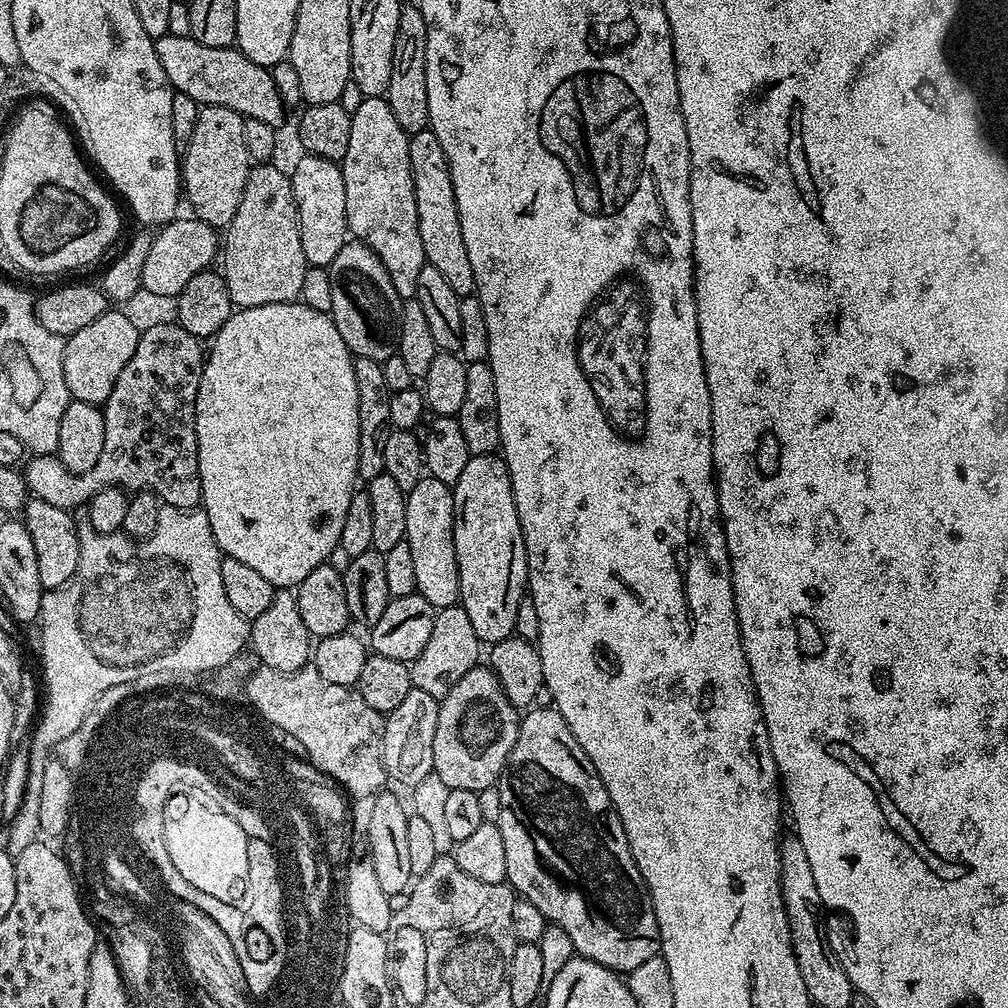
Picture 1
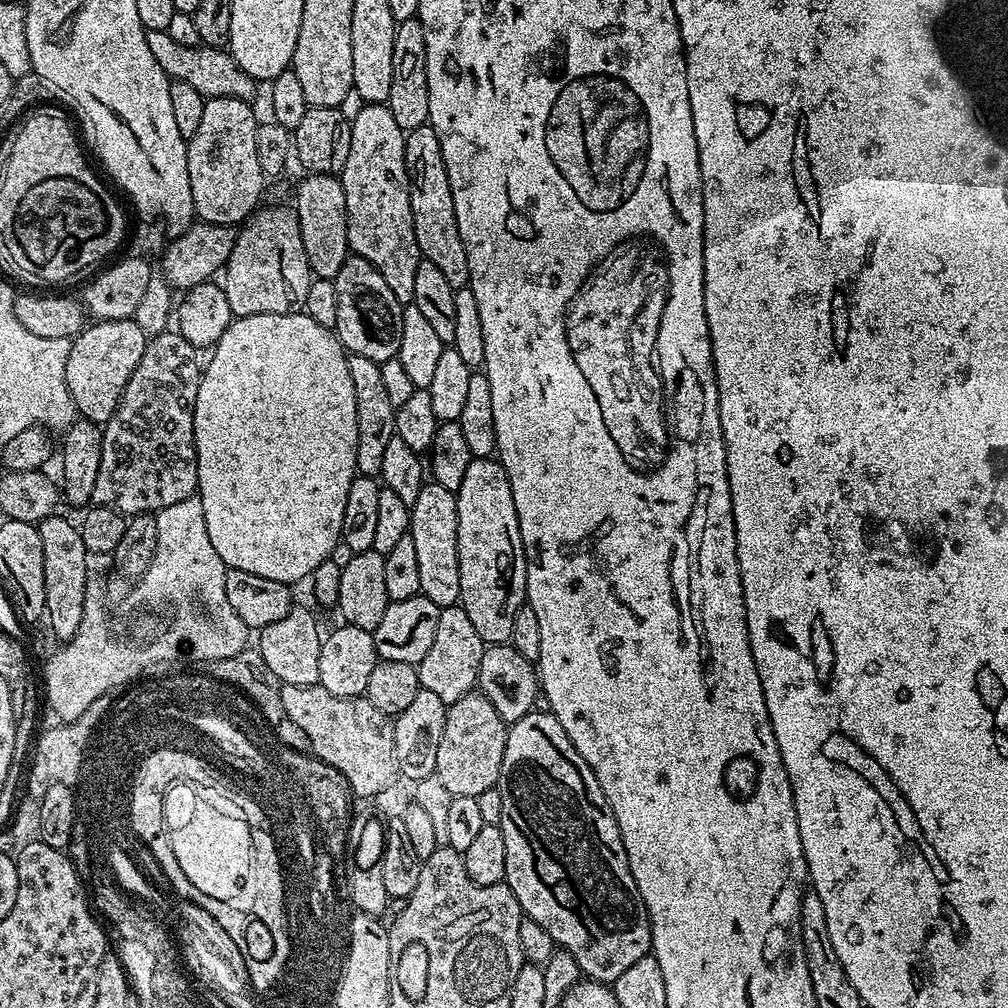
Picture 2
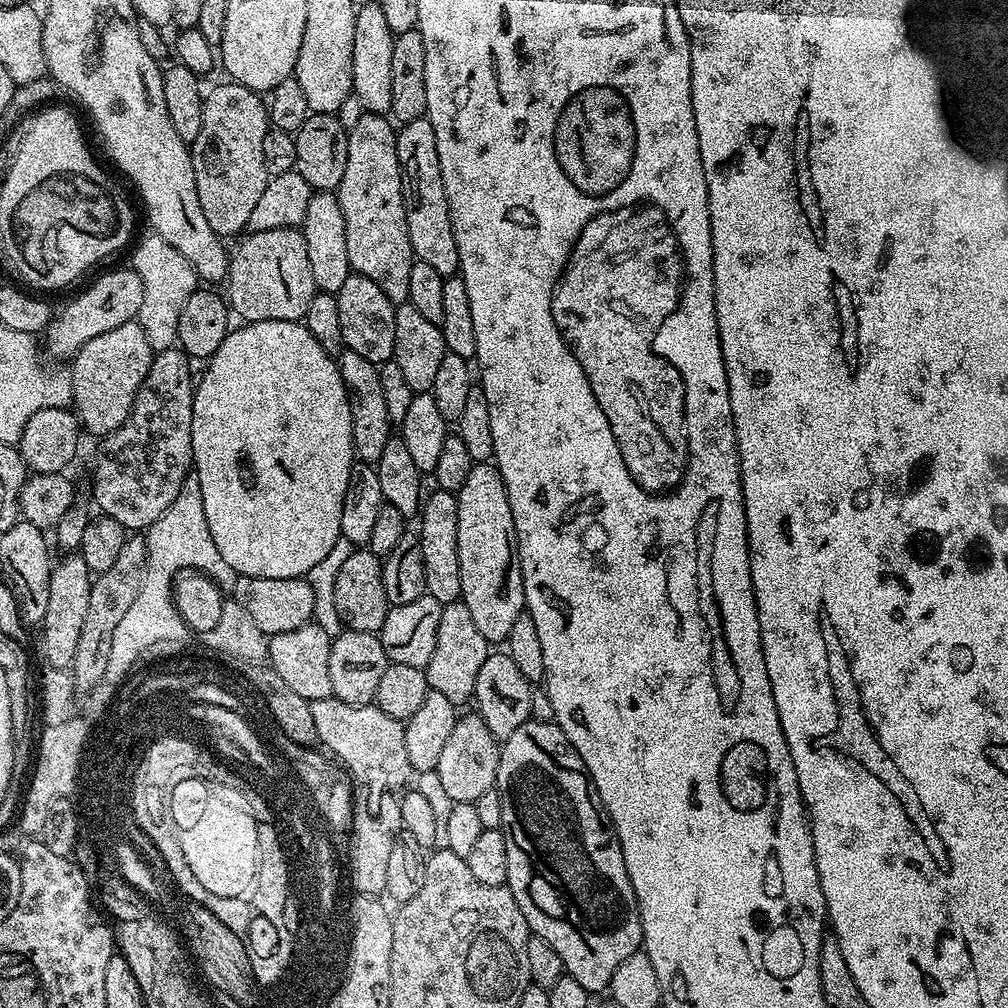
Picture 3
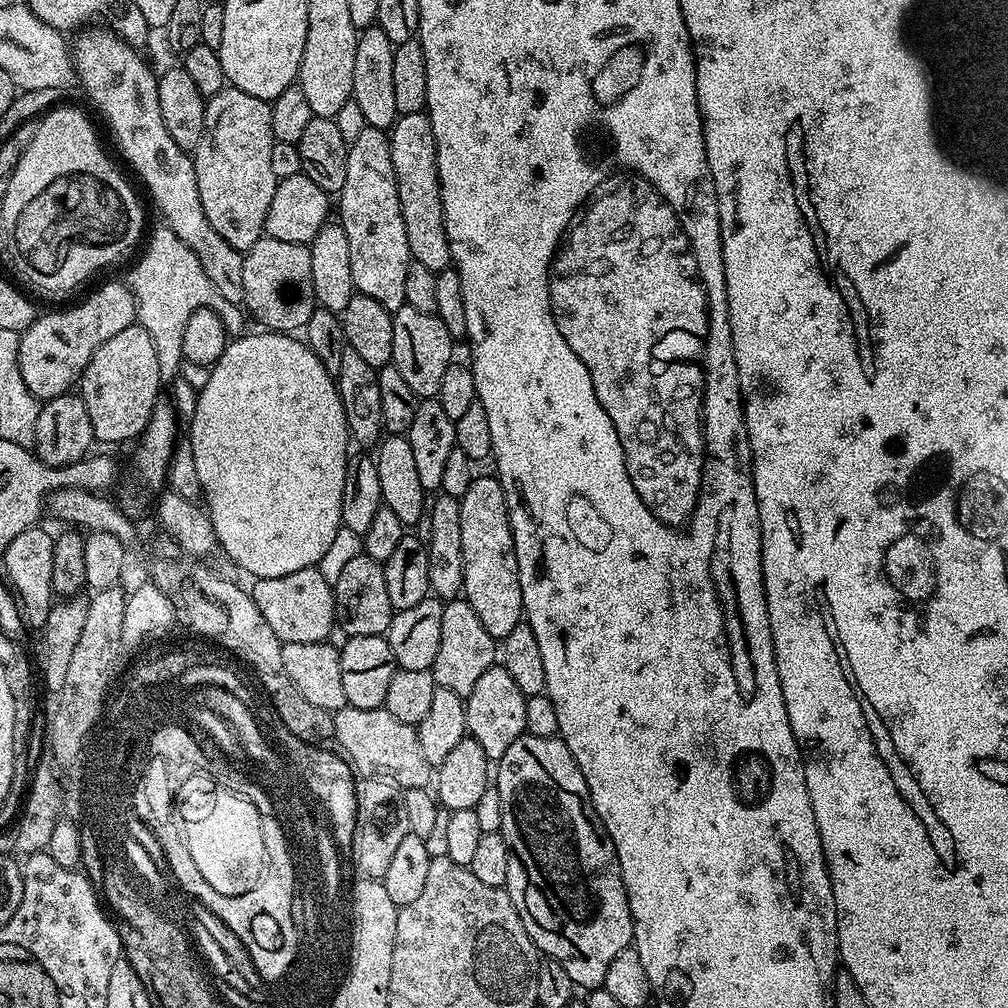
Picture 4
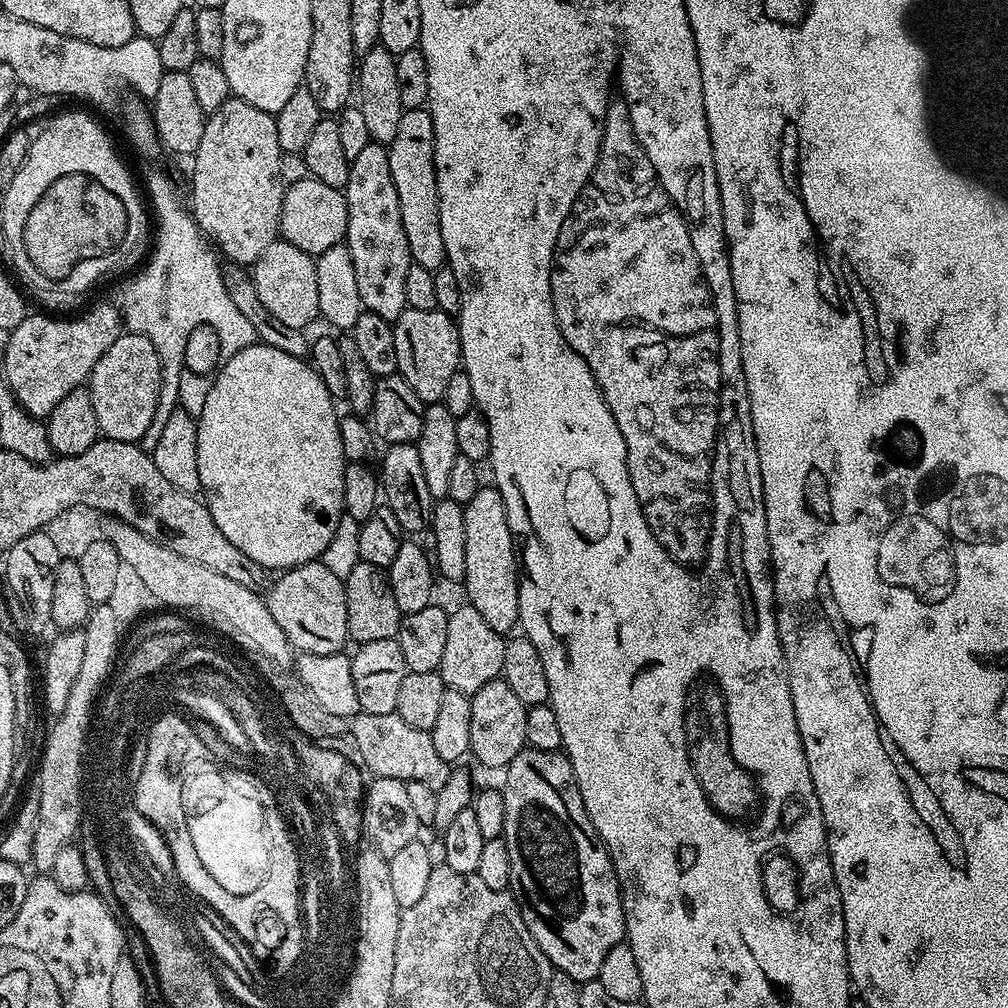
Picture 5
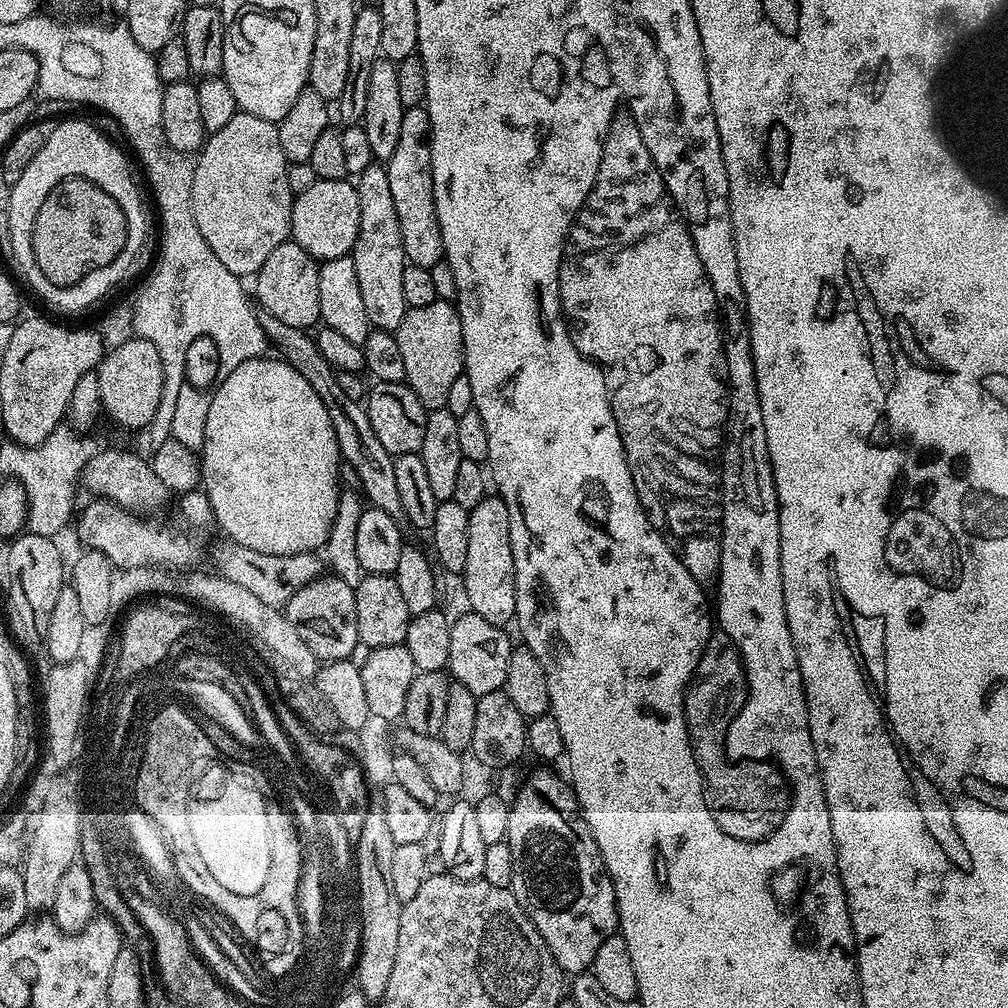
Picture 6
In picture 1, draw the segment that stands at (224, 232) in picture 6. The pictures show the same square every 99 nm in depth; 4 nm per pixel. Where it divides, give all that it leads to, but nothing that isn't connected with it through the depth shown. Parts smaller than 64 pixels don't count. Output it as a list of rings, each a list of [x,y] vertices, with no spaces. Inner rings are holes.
[[[226,106],[201,107],[194,134],[182,156],[182,192],[192,203],[195,219],[217,230],[227,229],[238,210],[250,171],[244,136],[245,117]]]

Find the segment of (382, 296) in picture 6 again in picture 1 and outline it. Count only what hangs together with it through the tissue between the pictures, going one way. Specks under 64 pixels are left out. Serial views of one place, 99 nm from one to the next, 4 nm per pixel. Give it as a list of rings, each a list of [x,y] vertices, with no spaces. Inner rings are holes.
[[[369,96],[362,100],[358,110],[352,114],[350,146],[346,146],[342,161],[349,233],[376,253],[376,257],[382,261],[385,270],[390,274],[390,282],[401,301],[415,297],[418,270],[422,270],[426,263],[422,250],[422,234],[418,230],[416,187],[412,184],[408,138],[409,133],[404,132],[398,118],[394,118],[394,110],[390,110],[387,99]]]

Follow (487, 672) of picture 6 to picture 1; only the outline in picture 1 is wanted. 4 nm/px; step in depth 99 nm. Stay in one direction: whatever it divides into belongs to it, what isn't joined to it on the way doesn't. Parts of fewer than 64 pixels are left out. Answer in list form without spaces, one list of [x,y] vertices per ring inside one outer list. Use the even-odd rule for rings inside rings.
[[[462,606],[442,608],[434,618],[434,630],[430,633],[430,642],[422,646],[422,654],[411,661],[412,686],[418,690],[426,690],[426,694],[443,698],[448,691],[472,668],[477,667],[482,660],[482,641],[474,634],[474,626]]]

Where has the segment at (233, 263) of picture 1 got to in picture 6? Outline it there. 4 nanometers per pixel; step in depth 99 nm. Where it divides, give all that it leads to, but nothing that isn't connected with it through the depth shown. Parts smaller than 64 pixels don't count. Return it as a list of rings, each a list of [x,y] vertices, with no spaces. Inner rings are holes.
[[[289,238],[282,246],[278,246],[278,250],[270,253],[270,258],[266,258],[266,262],[256,273],[255,299],[258,304],[260,299],[259,307],[265,312],[274,314],[278,322],[286,322],[286,326],[291,328],[315,329],[321,323],[318,302],[319,273],[317,261],[302,246]]]

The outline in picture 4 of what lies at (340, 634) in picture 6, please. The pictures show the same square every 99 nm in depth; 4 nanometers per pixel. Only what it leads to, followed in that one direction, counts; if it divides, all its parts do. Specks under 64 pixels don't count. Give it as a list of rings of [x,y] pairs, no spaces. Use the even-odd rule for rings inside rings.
[[[319,567],[294,570],[294,574],[282,574],[282,578],[256,580],[250,591],[254,606],[266,618],[270,630],[280,639],[281,644],[290,642],[325,642],[337,627],[336,594],[333,585],[322,578]]]

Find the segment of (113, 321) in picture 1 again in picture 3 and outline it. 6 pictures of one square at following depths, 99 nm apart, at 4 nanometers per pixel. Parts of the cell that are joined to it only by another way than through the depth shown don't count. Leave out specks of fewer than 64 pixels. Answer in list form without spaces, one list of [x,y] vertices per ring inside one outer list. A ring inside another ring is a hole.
[[[136,320],[114,326],[114,330],[106,330],[106,334],[90,338],[86,346],[78,349],[70,361],[72,404],[87,435],[89,432],[95,438],[103,438],[126,422],[134,406],[134,398],[150,370],[153,355],[154,345],[146,338],[146,330],[142,330]]]

